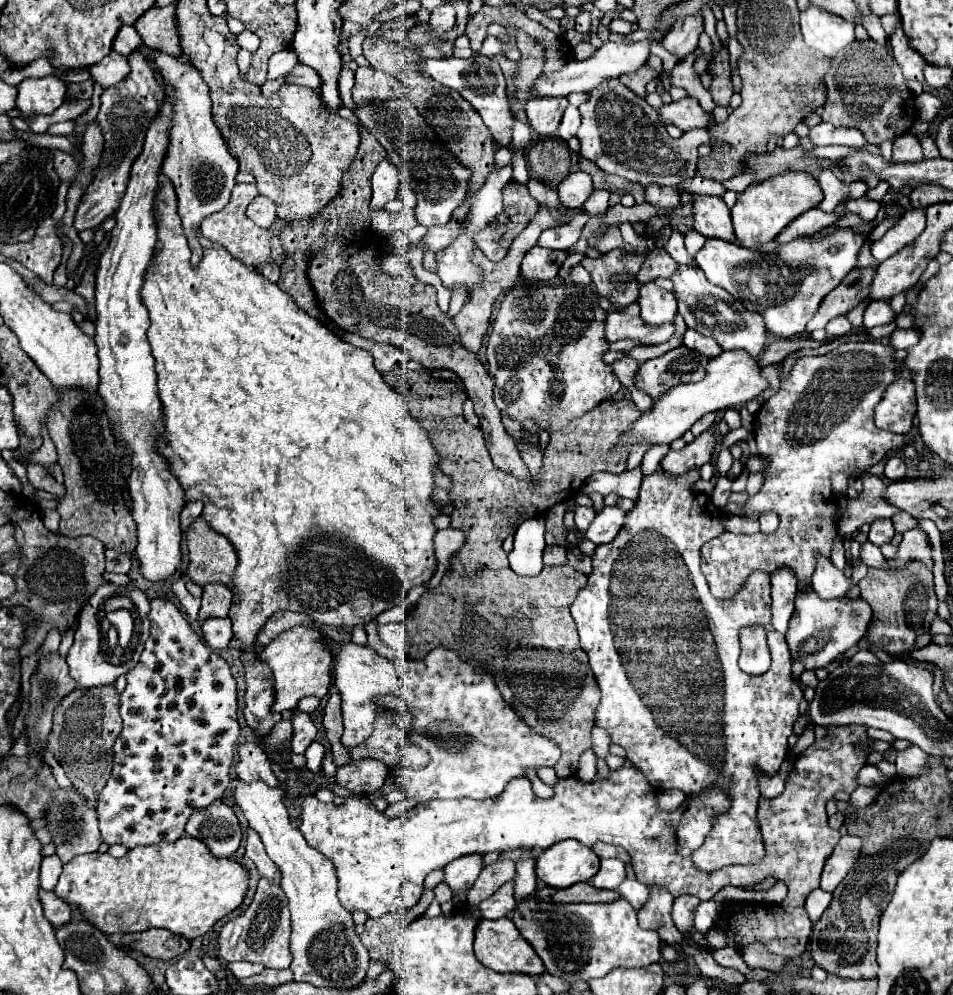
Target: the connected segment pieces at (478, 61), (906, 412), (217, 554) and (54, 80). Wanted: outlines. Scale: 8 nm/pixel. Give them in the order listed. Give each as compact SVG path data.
M474 55L470 59L422 59L418 63L420 73L424 77L434 79L436 83L450 87L454 91L458 91L466 101L470 101L470 105L474 105L474 109L480 113L480 117L484 119L486 127L492 131L492 137L496 143L500 145L508 145L512 139L512 117L510 117L510 103L506 97L506 79L504 73L500 69L500 65L486 57L486 55Z
M896 379L886 387L882 401L876 405L874 419L880 429L908 433L916 415L916 393L910 379Z
M198 517L186 531L190 565L186 575L196 585L222 583L234 591L234 569L238 567L238 553L234 545L216 533L202 517Z
M54 75L42 79L24 79L18 85L16 109L22 119L36 115L52 115L64 103L66 83Z

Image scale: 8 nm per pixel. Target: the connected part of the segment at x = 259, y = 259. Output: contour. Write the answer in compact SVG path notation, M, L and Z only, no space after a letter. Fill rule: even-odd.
M236 185L234 191L232 191L230 203L228 203L222 211L210 215L210 217L206 219L206 223L202 225L202 233L204 233L206 239L210 239L210 241L216 243L216 245L222 245L232 257L236 257L238 261L242 261L242 263L248 265L248 267L264 265L264 263L270 259L270 239L272 239L274 235L280 235L282 229L286 227L286 221L280 219L280 217L276 217L276 221L272 223L270 229L258 227L258 225L254 225L252 219L246 217L246 207L248 207L258 195L260 195L260 193L258 193L256 185Z

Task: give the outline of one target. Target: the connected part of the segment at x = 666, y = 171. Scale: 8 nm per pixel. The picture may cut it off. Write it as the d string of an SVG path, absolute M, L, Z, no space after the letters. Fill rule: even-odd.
M618 79L598 85L592 99L580 105L582 125L578 129L580 155L596 163L602 171L620 175L640 185L678 185L696 173L696 149L712 143L708 129L690 129L680 139L672 139L666 127L658 121L658 113Z

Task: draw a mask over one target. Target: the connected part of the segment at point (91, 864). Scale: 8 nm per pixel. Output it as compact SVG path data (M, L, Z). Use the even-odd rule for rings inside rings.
M186 835L176 841L160 841L156 845L130 849L122 859L114 859L110 853L98 853L98 851L78 855L74 857L74 861L68 861L64 865L58 885L54 887L54 893L68 905L76 905L78 915L90 925L98 927L102 933L112 935L120 931L122 945L140 951L152 959L174 959L188 949L188 941L208 933L218 919L234 911L242 903L246 889L248 889L248 871L240 863L236 863L234 859L212 857L202 841Z

